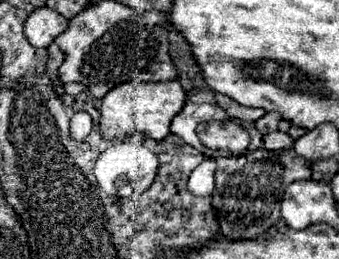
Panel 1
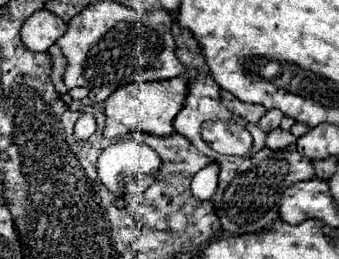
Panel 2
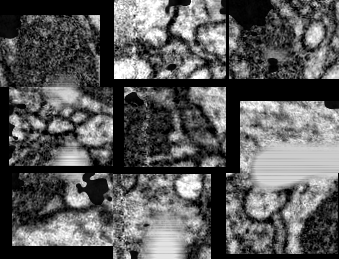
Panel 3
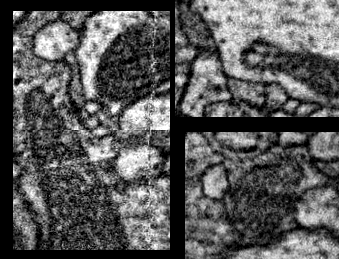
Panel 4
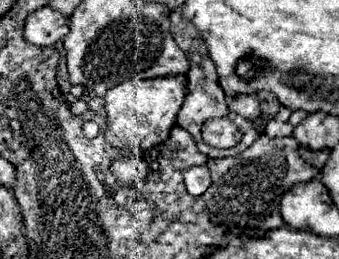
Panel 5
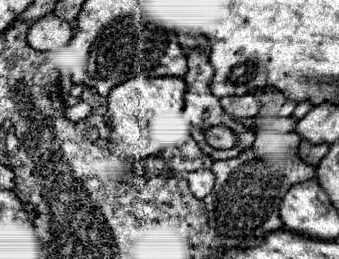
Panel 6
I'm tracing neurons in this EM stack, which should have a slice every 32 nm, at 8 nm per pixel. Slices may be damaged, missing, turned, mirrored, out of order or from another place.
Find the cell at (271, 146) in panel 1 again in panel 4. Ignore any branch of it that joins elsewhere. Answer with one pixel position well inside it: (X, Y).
(287, 136)

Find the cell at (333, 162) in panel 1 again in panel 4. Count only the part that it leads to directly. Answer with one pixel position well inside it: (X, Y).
(334, 169)

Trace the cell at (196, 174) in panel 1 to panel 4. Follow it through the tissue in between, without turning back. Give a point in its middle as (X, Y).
(215, 180)

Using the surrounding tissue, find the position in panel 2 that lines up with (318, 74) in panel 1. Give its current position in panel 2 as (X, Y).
(318, 76)

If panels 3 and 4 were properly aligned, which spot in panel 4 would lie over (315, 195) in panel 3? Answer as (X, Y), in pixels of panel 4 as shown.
(106, 34)

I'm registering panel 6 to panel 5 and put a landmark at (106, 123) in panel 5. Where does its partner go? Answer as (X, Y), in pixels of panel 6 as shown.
(107, 127)

